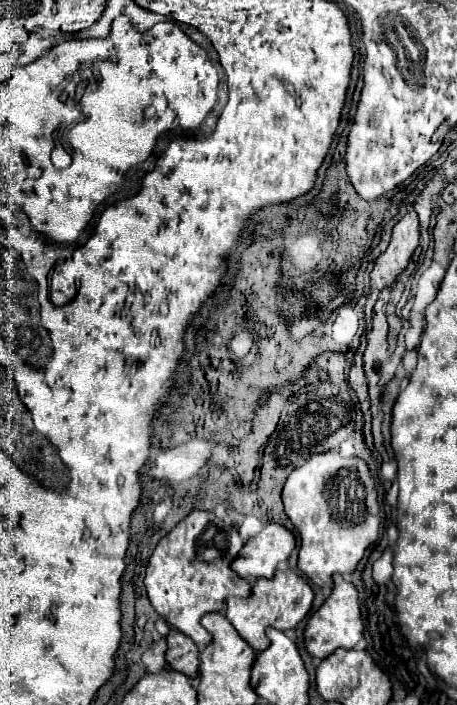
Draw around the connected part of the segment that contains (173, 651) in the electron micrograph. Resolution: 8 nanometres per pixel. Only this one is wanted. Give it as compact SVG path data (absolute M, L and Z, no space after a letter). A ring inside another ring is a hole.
M171 630L167 634L167 664L169 668L189 676L189 678L195 678L197 676L197 670L199 670L199 650L195 646L195 642L177 632L177 630Z

